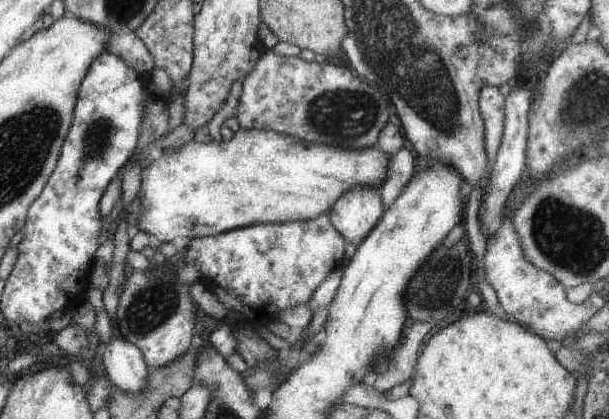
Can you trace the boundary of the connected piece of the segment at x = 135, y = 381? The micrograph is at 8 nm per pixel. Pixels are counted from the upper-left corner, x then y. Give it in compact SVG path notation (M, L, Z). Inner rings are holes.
M122 337L110 339L103 354L106 375L125 394L138 396L145 387L148 367L142 351Z

